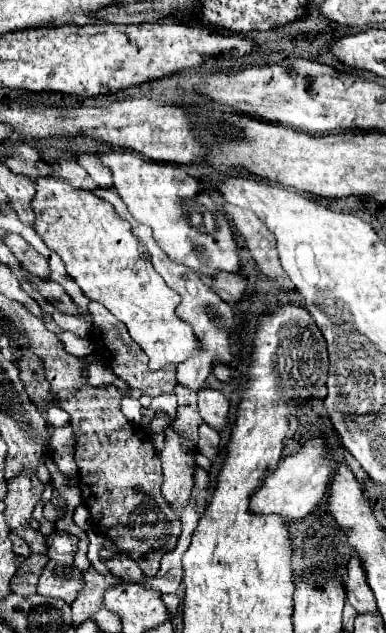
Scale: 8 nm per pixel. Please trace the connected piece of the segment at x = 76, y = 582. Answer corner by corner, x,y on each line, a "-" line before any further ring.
54,532
48,536
48,564
38,582
38,594
62,598
72,602
76,592
84,586
82,572
74,566
74,556
78,550
78,538
64,532

